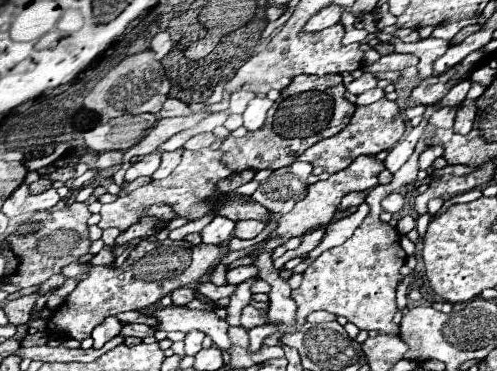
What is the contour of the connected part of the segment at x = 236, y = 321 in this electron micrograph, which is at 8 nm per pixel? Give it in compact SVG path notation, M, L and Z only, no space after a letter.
M248 279L248 281L244 281L244 283L240 283L238 287L236 287L236 291L230 295L230 303L228 303L228 307L226 307L226 311L228 311L228 317L226 317L226 323L228 325L240 325L240 313L242 313L242 309L252 301L252 293L250 293L250 287L252 287L252 283L254 283L256 279Z

